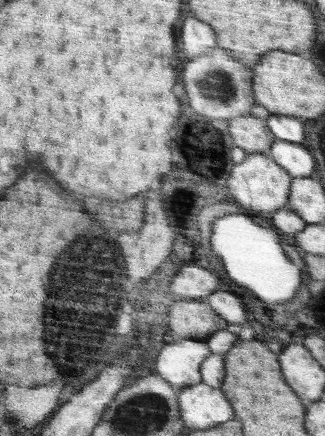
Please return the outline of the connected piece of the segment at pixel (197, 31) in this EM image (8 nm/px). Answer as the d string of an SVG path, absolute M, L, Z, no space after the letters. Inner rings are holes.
M190 17L182 23L182 49L186 51L184 57L196 57L200 53L207 53L216 45L214 30L206 23Z

